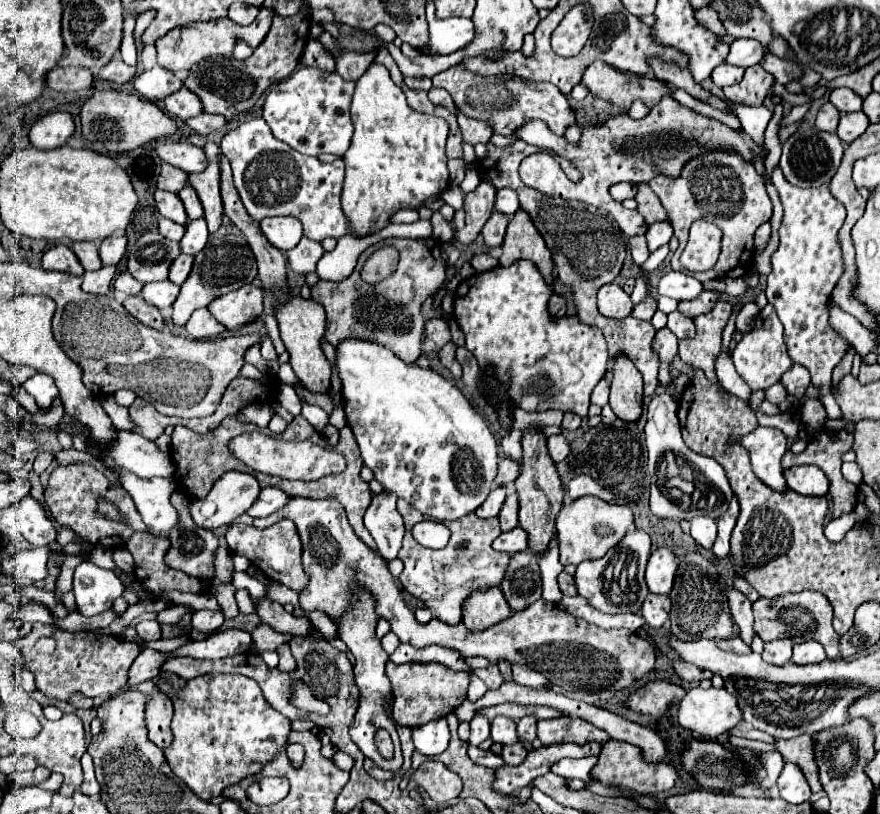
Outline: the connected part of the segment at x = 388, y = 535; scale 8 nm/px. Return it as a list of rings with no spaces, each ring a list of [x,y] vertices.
[[[382,492],[374,496],[370,508],[364,514],[364,526],[376,540],[380,556],[388,562],[396,558],[404,536],[404,524],[396,510],[396,500],[398,498],[394,498],[394,494]]]

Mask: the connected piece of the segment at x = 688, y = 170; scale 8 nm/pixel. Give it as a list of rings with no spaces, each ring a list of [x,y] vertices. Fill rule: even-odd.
[[[706,150],[700,156],[688,160],[682,166],[678,178],[656,176],[648,182],[648,186],[660,198],[674,228],[674,236],[680,240],[678,250],[672,254],[672,270],[682,272],[678,258],[686,246],[690,224],[698,218],[708,218],[722,230],[720,258],[712,272],[694,272],[692,276],[700,282],[706,282],[726,276],[740,278],[750,272],[754,258],[754,232],[772,216],[772,202],[766,194],[766,186],[750,162],[746,162],[734,150]]]

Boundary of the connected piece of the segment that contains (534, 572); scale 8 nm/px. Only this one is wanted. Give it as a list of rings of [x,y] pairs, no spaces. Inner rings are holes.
[[[526,550],[512,556],[502,580],[502,592],[514,612],[528,608],[542,596],[538,556],[534,552]]]

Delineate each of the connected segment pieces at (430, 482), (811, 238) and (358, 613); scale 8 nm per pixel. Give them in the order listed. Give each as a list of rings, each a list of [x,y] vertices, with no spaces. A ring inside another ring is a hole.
[[[344,338],[336,350],[336,370],[338,370],[338,378],[342,384],[342,408],[346,414],[346,424],[352,428],[356,444],[360,448],[360,456],[364,460],[364,464],[374,472],[374,478],[384,486],[384,490],[394,492],[398,498],[406,500],[412,508],[416,508],[418,512],[422,512],[424,516],[436,520],[436,522],[444,522],[444,520],[458,520],[468,512],[474,512],[490,494],[490,490],[494,488],[494,476],[496,476],[496,468],[498,468],[498,446],[496,440],[490,432],[490,428],[486,426],[484,418],[472,408],[472,404],[464,398],[464,394],[446,378],[442,378],[438,372],[430,370],[430,368],[420,368],[418,364],[406,364],[404,360],[400,360],[394,352],[390,352],[386,346],[378,344],[378,342],[370,342],[370,340],[362,340],[362,338]]]
[[[780,166],[772,170],[772,184],[780,194],[784,206],[784,218],[778,228],[780,244],[770,256],[772,272],[768,274],[766,296],[768,302],[776,308],[780,322],[784,324],[784,338],[788,354],[796,364],[802,364],[810,370],[812,384],[820,390],[820,402],[826,408],[828,418],[838,420],[842,412],[836,400],[830,394],[830,380],[834,366],[842,360],[848,342],[842,340],[828,326],[828,302],[832,288],[836,286],[842,274],[842,252],[838,244],[838,230],[844,224],[846,210],[830,194],[828,186],[818,188],[798,188],[786,182]]]
[[[364,590],[356,592],[358,602],[354,604],[354,610],[348,612],[344,618],[340,618],[336,624],[340,628],[340,638],[346,642],[348,650],[354,654],[356,662],[354,662],[354,680],[356,686],[360,690],[360,702],[358,702],[358,710],[354,716],[354,722],[350,726],[350,736],[356,742],[358,748],[362,748],[362,754],[370,760],[374,760],[376,766],[380,766],[382,770],[390,770],[390,772],[400,772],[402,768],[402,752],[400,752],[400,740],[398,740],[398,732],[394,726],[394,720],[390,718],[390,708],[394,704],[394,694],[392,694],[392,686],[390,680],[384,674],[384,664],[388,660],[388,654],[382,650],[380,640],[376,640],[374,636],[374,624],[378,622],[378,616],[374,614],[374,598],[370,594],[366,594]],[[378,728],[386,728],[394,740],[394,760],[384,760],[376,746],[374,746],[374,732]]]

